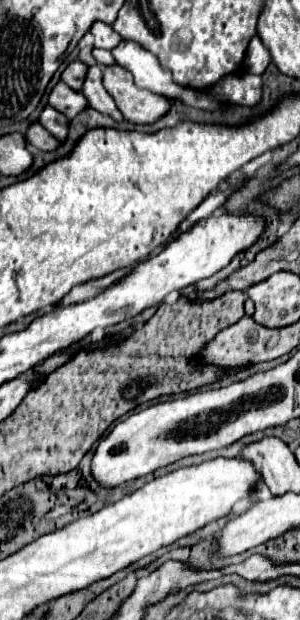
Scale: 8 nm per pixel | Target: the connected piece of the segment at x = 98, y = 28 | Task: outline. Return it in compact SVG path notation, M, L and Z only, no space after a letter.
M96 22L96 24L92 24L90 32L94 34L94 46L96 46L96 48L112 50L112 48L122 40L120 34L116 34L116 32L112 30L112 26L106 24L106 22Z

